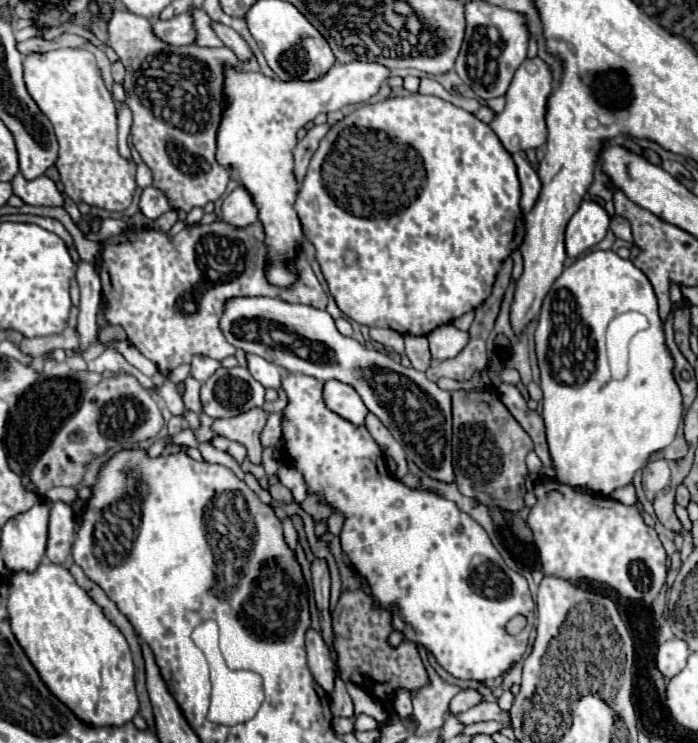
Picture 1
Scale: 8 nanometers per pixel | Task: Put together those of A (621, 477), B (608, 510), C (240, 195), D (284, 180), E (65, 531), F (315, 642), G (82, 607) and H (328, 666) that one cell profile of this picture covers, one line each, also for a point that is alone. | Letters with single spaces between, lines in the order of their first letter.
A
B
C
D
E
F H
G

